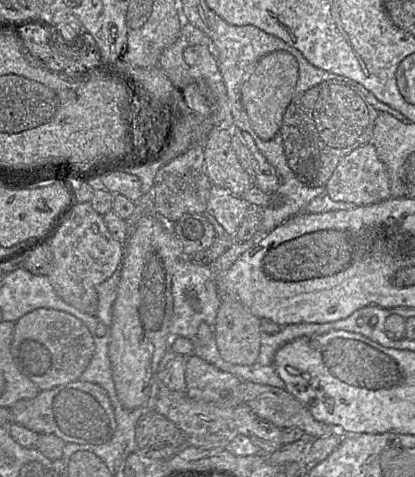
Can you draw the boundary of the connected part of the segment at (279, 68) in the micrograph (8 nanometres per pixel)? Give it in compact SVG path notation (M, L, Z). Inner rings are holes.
M279 50L263 56L241 88L241 102L255 133L265 141L273 139L281 127L283 114L293 99L298 79L298 63L289 52Z

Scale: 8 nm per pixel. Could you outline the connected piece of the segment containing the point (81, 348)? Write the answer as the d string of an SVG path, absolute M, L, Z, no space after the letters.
M40 308L23 315L14 324L10 344L12 358L19 371L40 391L78 380L94 351L95 343L88 328L69 313Z

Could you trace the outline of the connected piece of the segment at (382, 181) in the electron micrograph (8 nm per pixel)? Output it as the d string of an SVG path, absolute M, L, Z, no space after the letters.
M370 143L355 149L339 161L325 185L325 193L332 201L352 203L357 207L371 205L390 198L386 168Z

